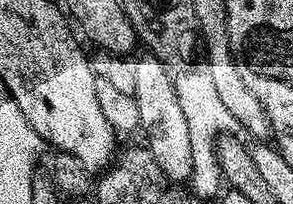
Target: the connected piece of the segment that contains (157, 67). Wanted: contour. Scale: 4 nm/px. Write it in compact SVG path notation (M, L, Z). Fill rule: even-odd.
M150 54L136 55L131 60L135 81L134 98L137 110L141 110L141 136L144 136L146 147L151 149L153 158L157 158L157 166L165 170L170 180L187 182L193 170L193 145L189 143L189 122L185 122L185 114L181 110L181 101L177 99L175 81L168 65Z

